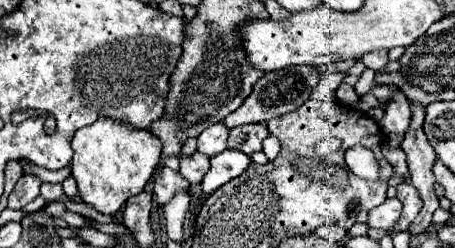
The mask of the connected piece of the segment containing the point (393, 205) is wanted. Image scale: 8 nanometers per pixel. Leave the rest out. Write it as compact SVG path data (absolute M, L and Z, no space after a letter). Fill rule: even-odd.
M387 199L385 203L381 203L373 211L369 211L367 225L389 231L395 225L395 221L399 219L399 215L401 215L401 203L397 199Z

